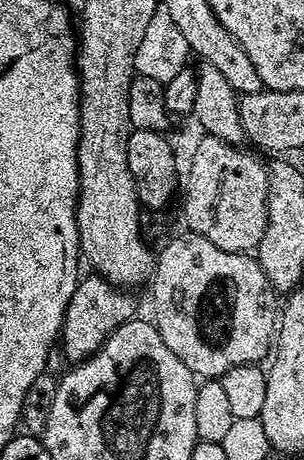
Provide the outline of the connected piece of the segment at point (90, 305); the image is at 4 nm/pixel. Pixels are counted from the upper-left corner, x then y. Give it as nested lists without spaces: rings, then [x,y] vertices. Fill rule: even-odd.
[[[89,273],[86,279],[85,276],[78,278],[59,336],[59,351],[61,347],[62,353],[70,359],[70,364],[76,365],[90,359],[107,341],[112,331],[138,314],[136,301],[124,293],[124,290],[118,289],[96,273]]]

